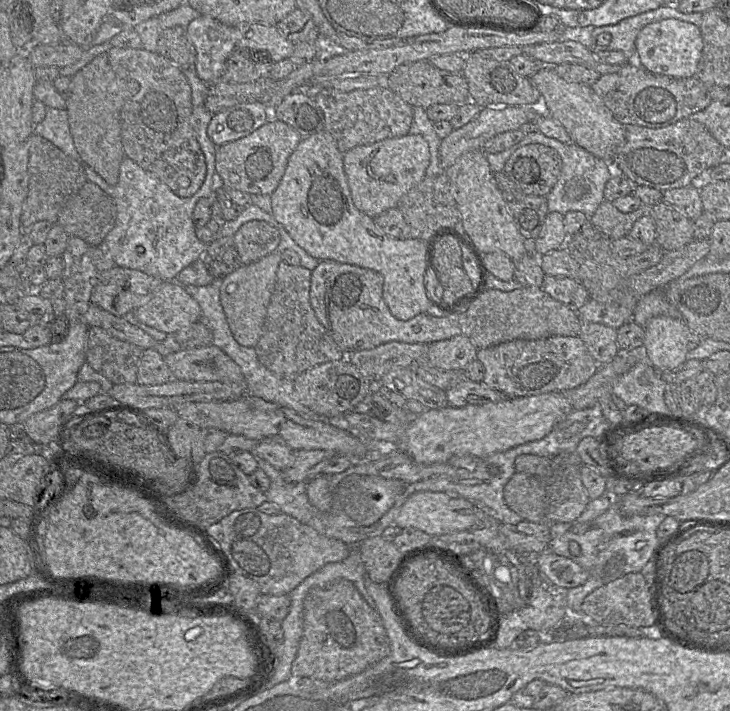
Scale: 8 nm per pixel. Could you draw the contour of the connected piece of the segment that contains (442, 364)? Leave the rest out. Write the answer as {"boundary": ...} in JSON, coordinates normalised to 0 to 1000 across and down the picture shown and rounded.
{"boundary":[[[623,473],[586,484],[585,512],[604,520],[636,522],[642,511],[653,505],[655,489],[638,473]]]}

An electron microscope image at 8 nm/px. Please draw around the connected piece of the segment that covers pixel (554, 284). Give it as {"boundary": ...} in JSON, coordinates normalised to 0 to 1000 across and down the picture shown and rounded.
{"boundary":[[[747,388],[744,408],[786,439],[807,422],[804,406],[790,394],[774,388]]]}

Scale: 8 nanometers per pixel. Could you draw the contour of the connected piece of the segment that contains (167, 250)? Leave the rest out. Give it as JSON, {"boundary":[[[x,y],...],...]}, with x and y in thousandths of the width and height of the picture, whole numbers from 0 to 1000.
{"boundary":[[[249,97],[263,127],[263,179],[268,187],[274,208],[281,219],[284,242],[281,253],[274,266],[260,278],[242,276],[225,256],[211,245],[197,239],[179,224],[171,221],[164,231],[163,253],[158,262],[152,262],[121,233],[105,214],[99,190],[95,181],[93,160],[90,153],[63,150],[60,167],[47,176],[47,187],[71,200],[90,218],[104,225],[112,233],[119,255],[132,257],[156,283],[160,295],[160,305],[156,319],[148,326],[144,336],[134,346],[145,361],[152,363],[159,374],[190,380],[201,387],[219,392],[222,397],[240,395],[244,385],[256,374],[271,364],[282,363],[284,345],[275,340],[268,332],[268,322],[264,314],[264,298],[270,284],[275,278],[288,277],[295,271],[297,262],[297,245],[295,238],[295,217],[297,205],[289,198],[284,188],[285,176],[292,160],[281,150],[281,142],[289,131],[289,122],[278,115],[267,103],[266,97]]]}

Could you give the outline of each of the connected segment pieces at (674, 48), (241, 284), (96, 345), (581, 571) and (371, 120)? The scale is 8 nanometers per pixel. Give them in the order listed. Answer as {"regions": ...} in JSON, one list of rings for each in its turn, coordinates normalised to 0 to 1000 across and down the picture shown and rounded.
{"regions":[[[[915,25],[882,37],[870,58],[870,86],[896,105],[919,110],[947,110],[962,79],[963,53],[958,37]]],[[[375,353],[374,356],[349,370],[345,370],[342,373],[329,373],[304,394],[293,395],[300,398],[301,425],[315,464],[319,470],[321,477],[330,487],[349,489],[359,471],[363,447],[366,443],[366,432],[375,408],[379,380],[385,367],[385,357],[377,356]]],[[[122,460],[118,509],[155,541],[188,539],[196,491],[167,480],[144,463]]],[[[759,778],[736,782],[740,805],[760,824],[782,828],[799,823],[808,812],[807,803],[784,788]]],[[[529,121],[479,129],[442,124],[430,139],[442,158],[444,181],[460,195],[463,208],[470,217],[488,205],[560,188],[566,150]]]]}

